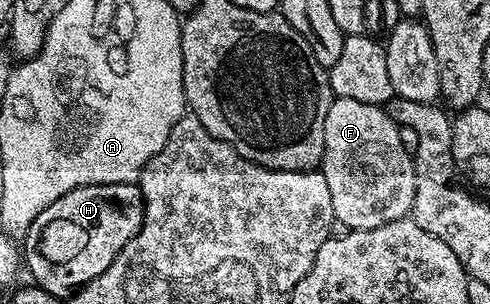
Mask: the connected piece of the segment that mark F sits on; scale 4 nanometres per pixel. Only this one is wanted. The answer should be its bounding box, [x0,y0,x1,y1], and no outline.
[321,98,415,230]

